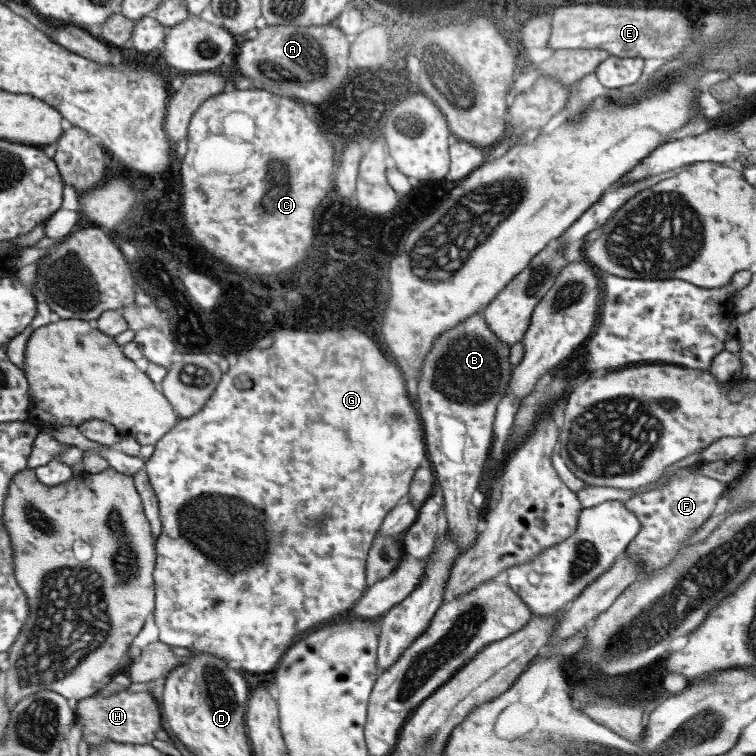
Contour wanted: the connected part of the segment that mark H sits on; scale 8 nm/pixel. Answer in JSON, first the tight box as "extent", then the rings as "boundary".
{"extent":[74,689,164,747],"boundary":[[[123,689],[105,698],[96,693],[77,701],[74,716],[81,721],[79,731],[88,747],[89,744],[99,744],[107,739],[121,744],[147,744],[153,740],[157,730],[164,728],[158,707],[159,702],[156,703],[151,693]]]}

